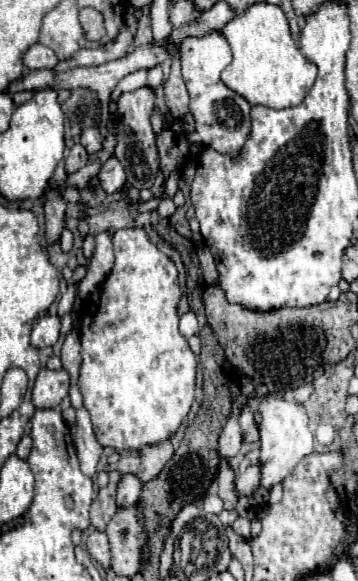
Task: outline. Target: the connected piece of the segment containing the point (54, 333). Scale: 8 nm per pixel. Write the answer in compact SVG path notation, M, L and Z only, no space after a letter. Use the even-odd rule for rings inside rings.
M42 316L32 328L32 346L54 346L60 336L60 316Z

